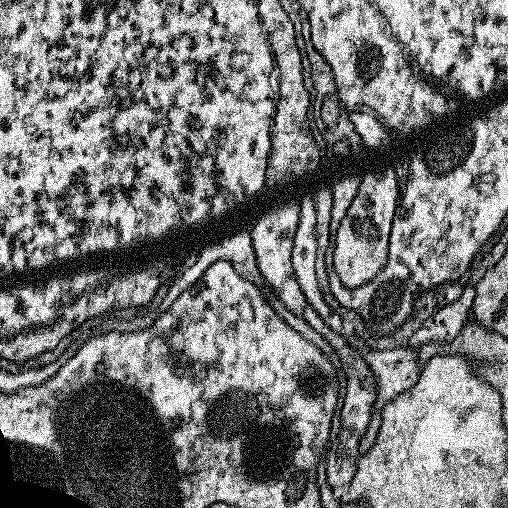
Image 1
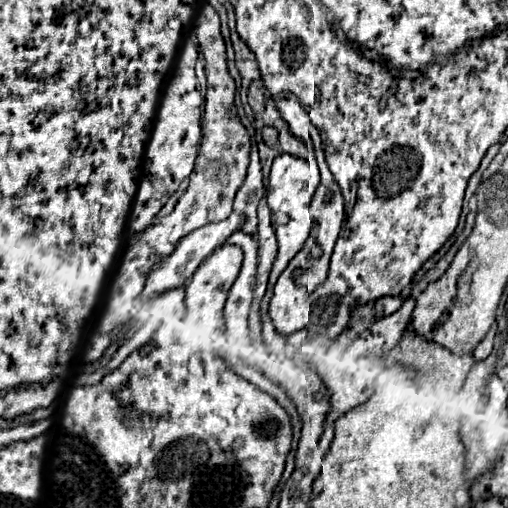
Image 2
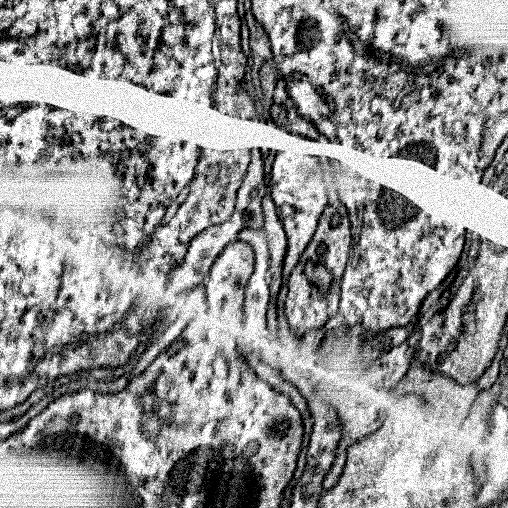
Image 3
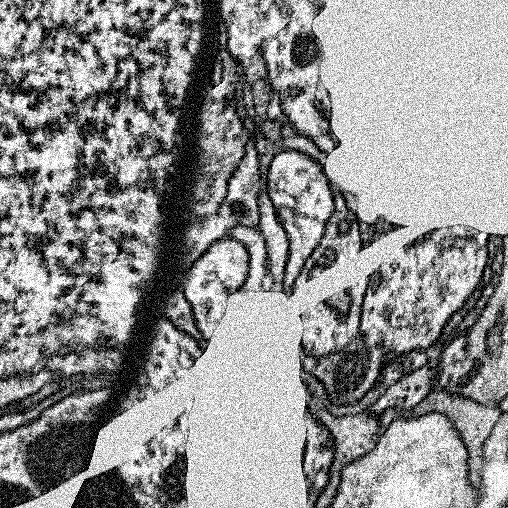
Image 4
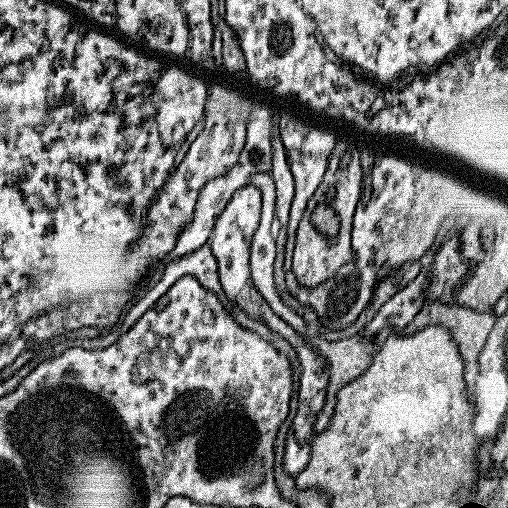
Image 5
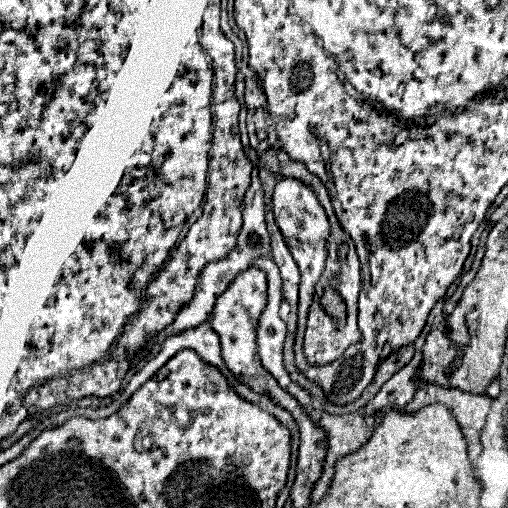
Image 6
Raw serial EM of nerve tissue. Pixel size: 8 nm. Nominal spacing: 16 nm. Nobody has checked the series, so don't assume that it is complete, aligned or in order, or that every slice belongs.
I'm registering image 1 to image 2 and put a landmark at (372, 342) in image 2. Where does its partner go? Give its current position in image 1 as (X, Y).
(435, 332)

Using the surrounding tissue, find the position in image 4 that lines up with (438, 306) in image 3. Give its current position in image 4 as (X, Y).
(461, 327)

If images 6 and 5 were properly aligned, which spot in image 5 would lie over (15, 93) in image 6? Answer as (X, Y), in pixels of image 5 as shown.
(47, 32)

